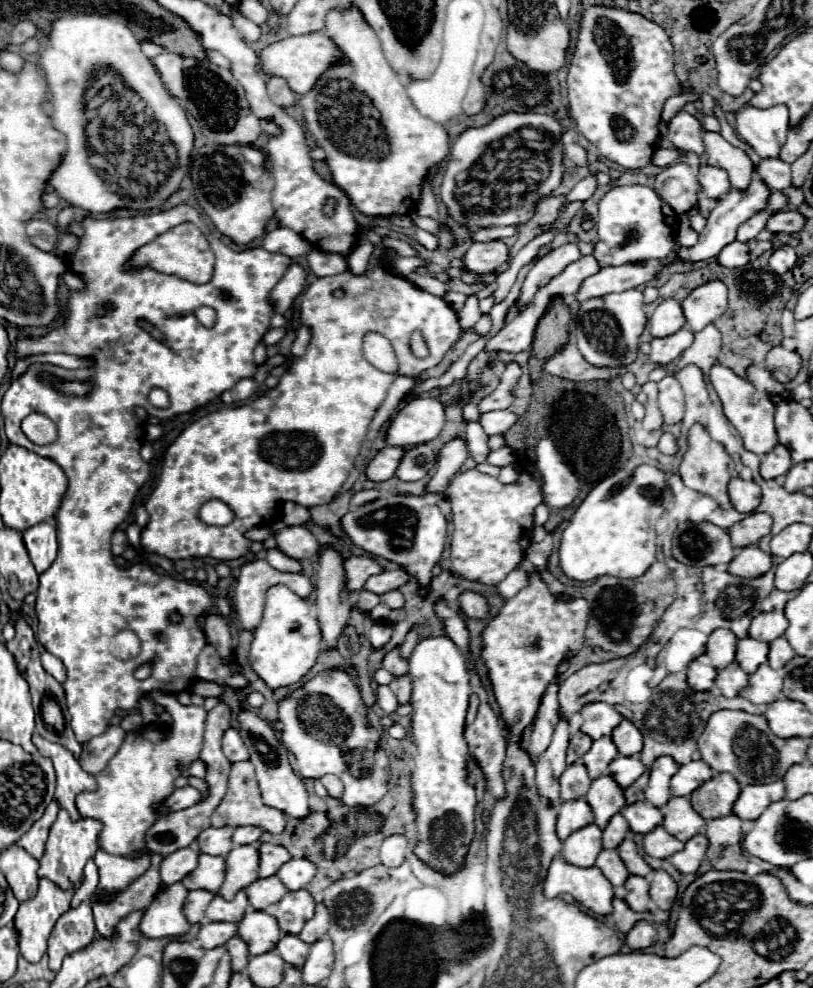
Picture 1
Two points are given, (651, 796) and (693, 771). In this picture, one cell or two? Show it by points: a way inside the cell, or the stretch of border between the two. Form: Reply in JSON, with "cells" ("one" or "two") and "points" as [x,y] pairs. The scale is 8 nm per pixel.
{"cells":"two","points":[[672,797],[670,782],[672,781],[672,776],[680,769],[680,765]]}

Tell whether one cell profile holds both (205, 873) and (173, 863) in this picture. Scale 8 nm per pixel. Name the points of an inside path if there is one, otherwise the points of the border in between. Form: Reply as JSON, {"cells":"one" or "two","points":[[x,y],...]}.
{"cells":"two","points":[[182,881],[188,874],[190,874],[190,872],[193,872],[197,868],[199,853]]}

